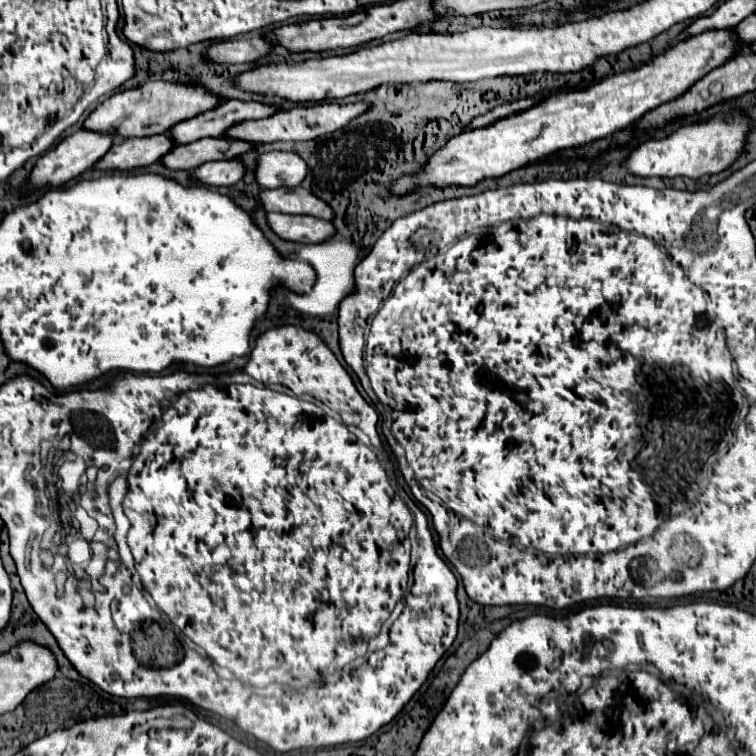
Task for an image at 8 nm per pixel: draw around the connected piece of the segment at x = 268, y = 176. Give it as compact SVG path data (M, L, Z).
M267 152L257 156L255 180L261 188L295 188L305 178L305 162L293 152Z

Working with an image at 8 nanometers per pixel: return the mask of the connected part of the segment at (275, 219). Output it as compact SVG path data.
M267 214L269 228L283 240L313 244L335 234L335 228L327 220L319 220L313 216L291 216L291 214Z

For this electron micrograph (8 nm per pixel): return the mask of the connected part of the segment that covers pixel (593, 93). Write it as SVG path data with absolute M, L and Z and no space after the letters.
M717 30L693 36L685 42L677 42L667 52L655 56L651 62L637 70L613 74L579 92L551 96L537 106L503 118L485 130L471 130L453 136L443 148L439 148L415 174L405 174L389 184L393 196L407 196L421 186L475 186L485 178L499 178L511 170L523 168L535 160L541 160L557 150L585 146L595 140L607 138L633 122L645 112L671 102L681 92L689 90L709 70L725 64L735 56L733 30Z

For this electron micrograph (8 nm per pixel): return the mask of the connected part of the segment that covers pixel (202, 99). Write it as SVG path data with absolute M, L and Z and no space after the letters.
M147 82L133 90L123 90L107 98L103 104L99 104L89 118L83 122L85 130L109 134L117 138L133 138L133 136L153 136L153 134L165 134L169 126L193 118L221 100L207 94L203 88L179 84L179 82Z

